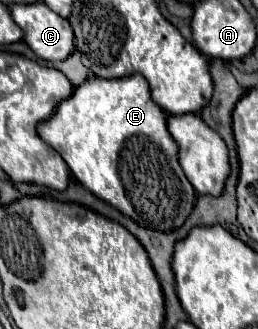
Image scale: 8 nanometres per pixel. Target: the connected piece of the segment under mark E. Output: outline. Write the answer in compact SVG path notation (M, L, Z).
M134 74L118 80L88 78L70 98L60 102L56 112L38 126L38 134L48 142L68 164L72 174L100 200L112 204L122 214L130 216L144 228L170 232L184 224L196 202L196 190L184 176L178 164L178 144L166 128L166 114L152 102L148 82Z

